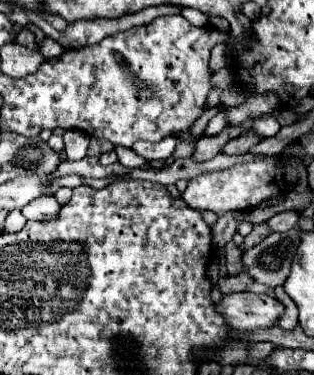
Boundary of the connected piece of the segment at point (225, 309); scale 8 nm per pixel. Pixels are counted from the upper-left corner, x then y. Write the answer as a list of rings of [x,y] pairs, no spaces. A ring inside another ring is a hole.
[[[227,293],[215,305],[215,311],[235,331],[253,331],[273,327],[283,313],[283,305],[263,293]]]

